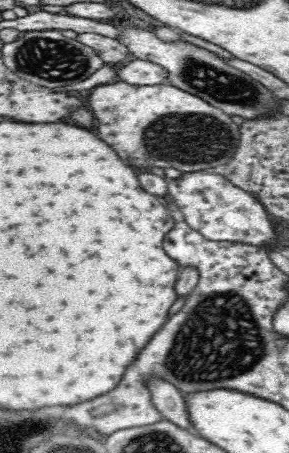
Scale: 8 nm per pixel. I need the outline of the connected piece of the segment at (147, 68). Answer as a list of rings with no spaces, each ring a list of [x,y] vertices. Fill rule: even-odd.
[[[134,60],[121,65],[114,80],[128,81],[132,84],[168,84],[168,75],[164,67],[152,64],[148,60]]]

